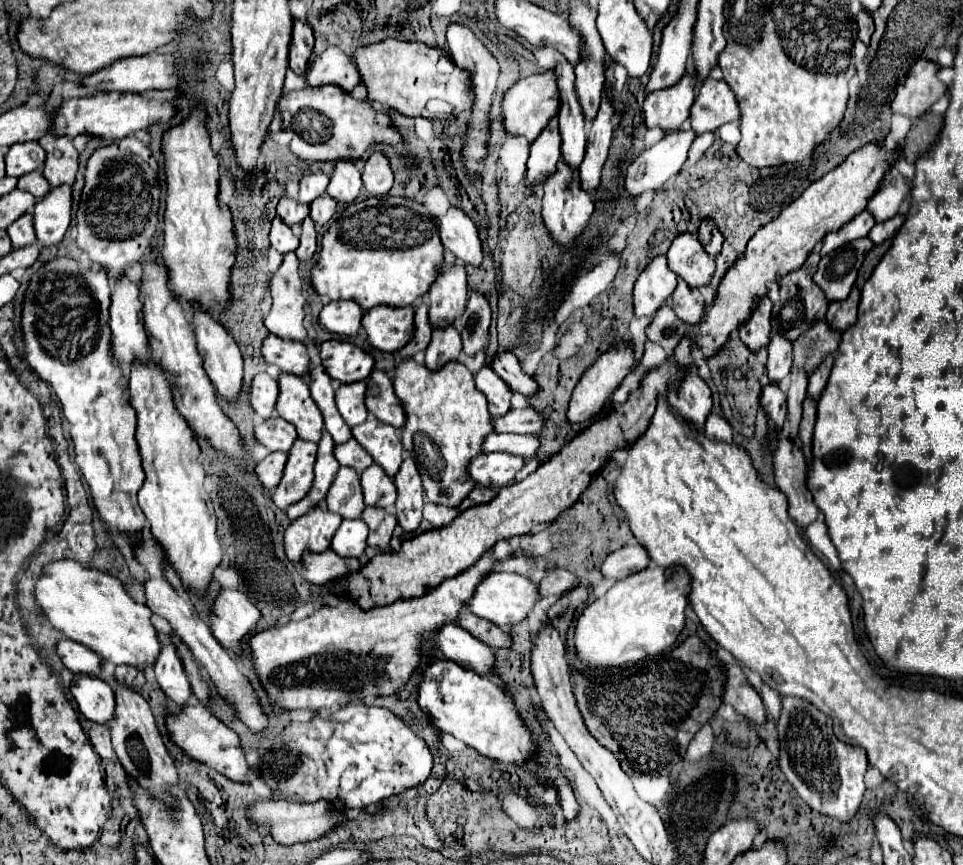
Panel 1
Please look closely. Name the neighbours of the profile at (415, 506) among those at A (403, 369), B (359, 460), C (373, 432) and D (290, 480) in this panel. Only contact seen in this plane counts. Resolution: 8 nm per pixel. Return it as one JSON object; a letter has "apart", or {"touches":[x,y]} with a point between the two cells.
{"A":{"touches":[419,474]},"B":"apart","C":{"touches":[400,465]},"D":"apart"}

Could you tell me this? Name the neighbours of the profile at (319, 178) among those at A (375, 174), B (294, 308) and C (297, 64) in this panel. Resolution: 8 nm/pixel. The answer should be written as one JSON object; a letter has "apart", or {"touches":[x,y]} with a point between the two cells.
{"A":"apart","B":"apart","C":"apart"}

